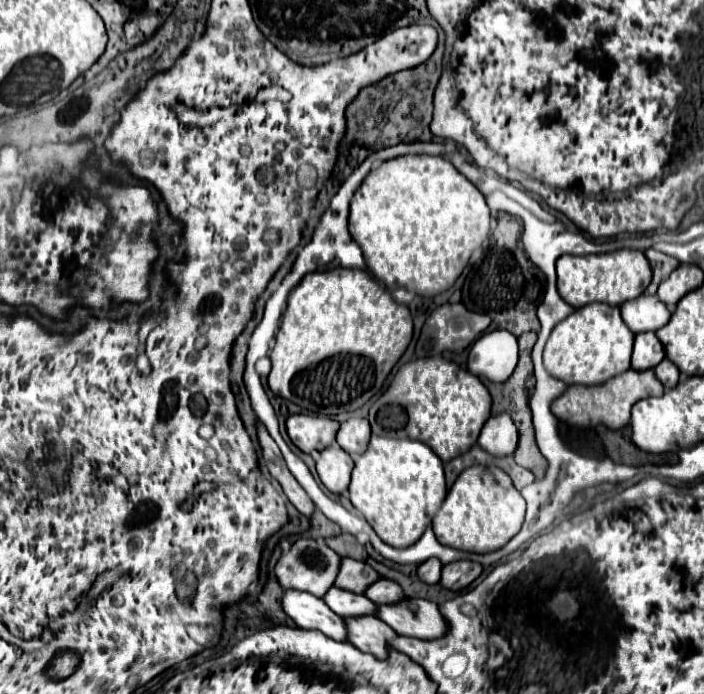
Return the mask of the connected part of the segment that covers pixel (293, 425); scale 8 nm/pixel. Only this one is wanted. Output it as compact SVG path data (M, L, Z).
M293 414L287 418L287 434L291 442L305 454L317 450L325 450L335 440L339 430L339 422L331 418Z

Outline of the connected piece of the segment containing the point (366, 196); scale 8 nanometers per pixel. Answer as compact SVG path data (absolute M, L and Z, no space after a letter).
M399 156L371 170L351 200L349 232L363 250L365 266L389 290L405 288L433 298L449 290L461 276L471 252L479 248L491 230L491 214L485 196L441 156Z

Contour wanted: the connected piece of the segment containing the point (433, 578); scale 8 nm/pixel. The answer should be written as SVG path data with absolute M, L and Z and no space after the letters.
M429 558L427 562L419 564L417 576L425 584L437 584L439 578L441 578L441 568L443 568L443 564L437 558Z

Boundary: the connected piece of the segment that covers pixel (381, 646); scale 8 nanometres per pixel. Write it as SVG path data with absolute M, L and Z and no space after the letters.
M375 616L345 618L345 626L349 632L349 642L377 658L387 658L389 640L397 636L395 630L391 630L383 620Z

